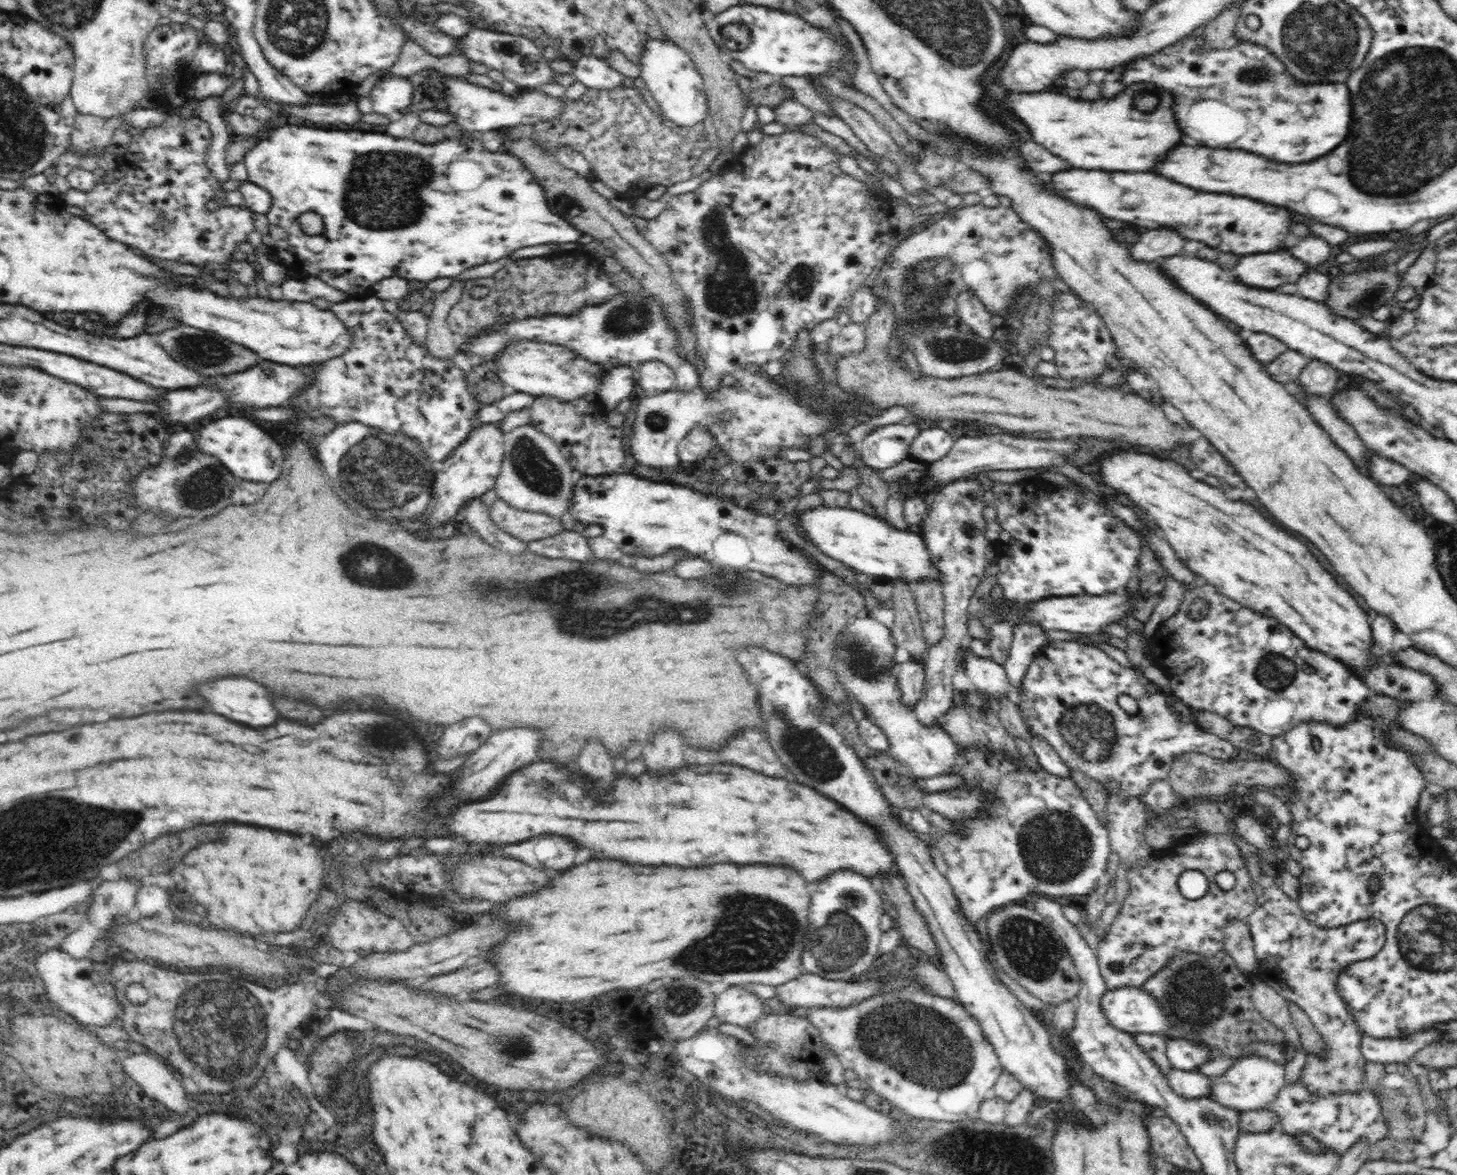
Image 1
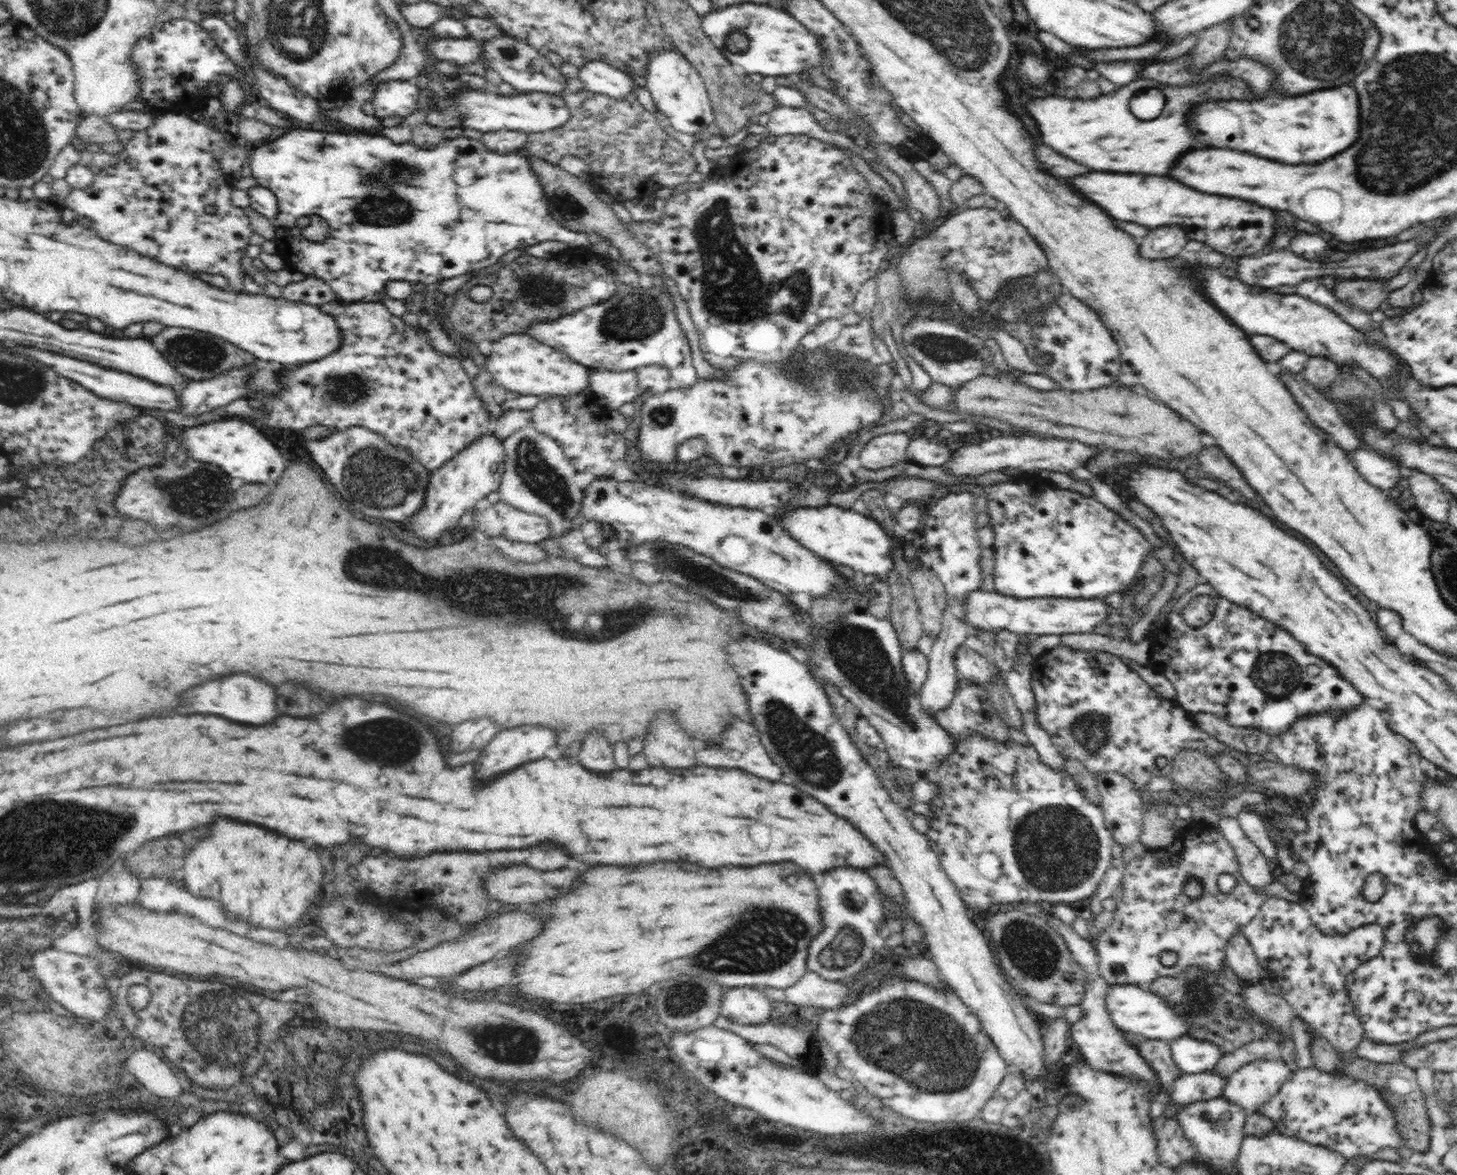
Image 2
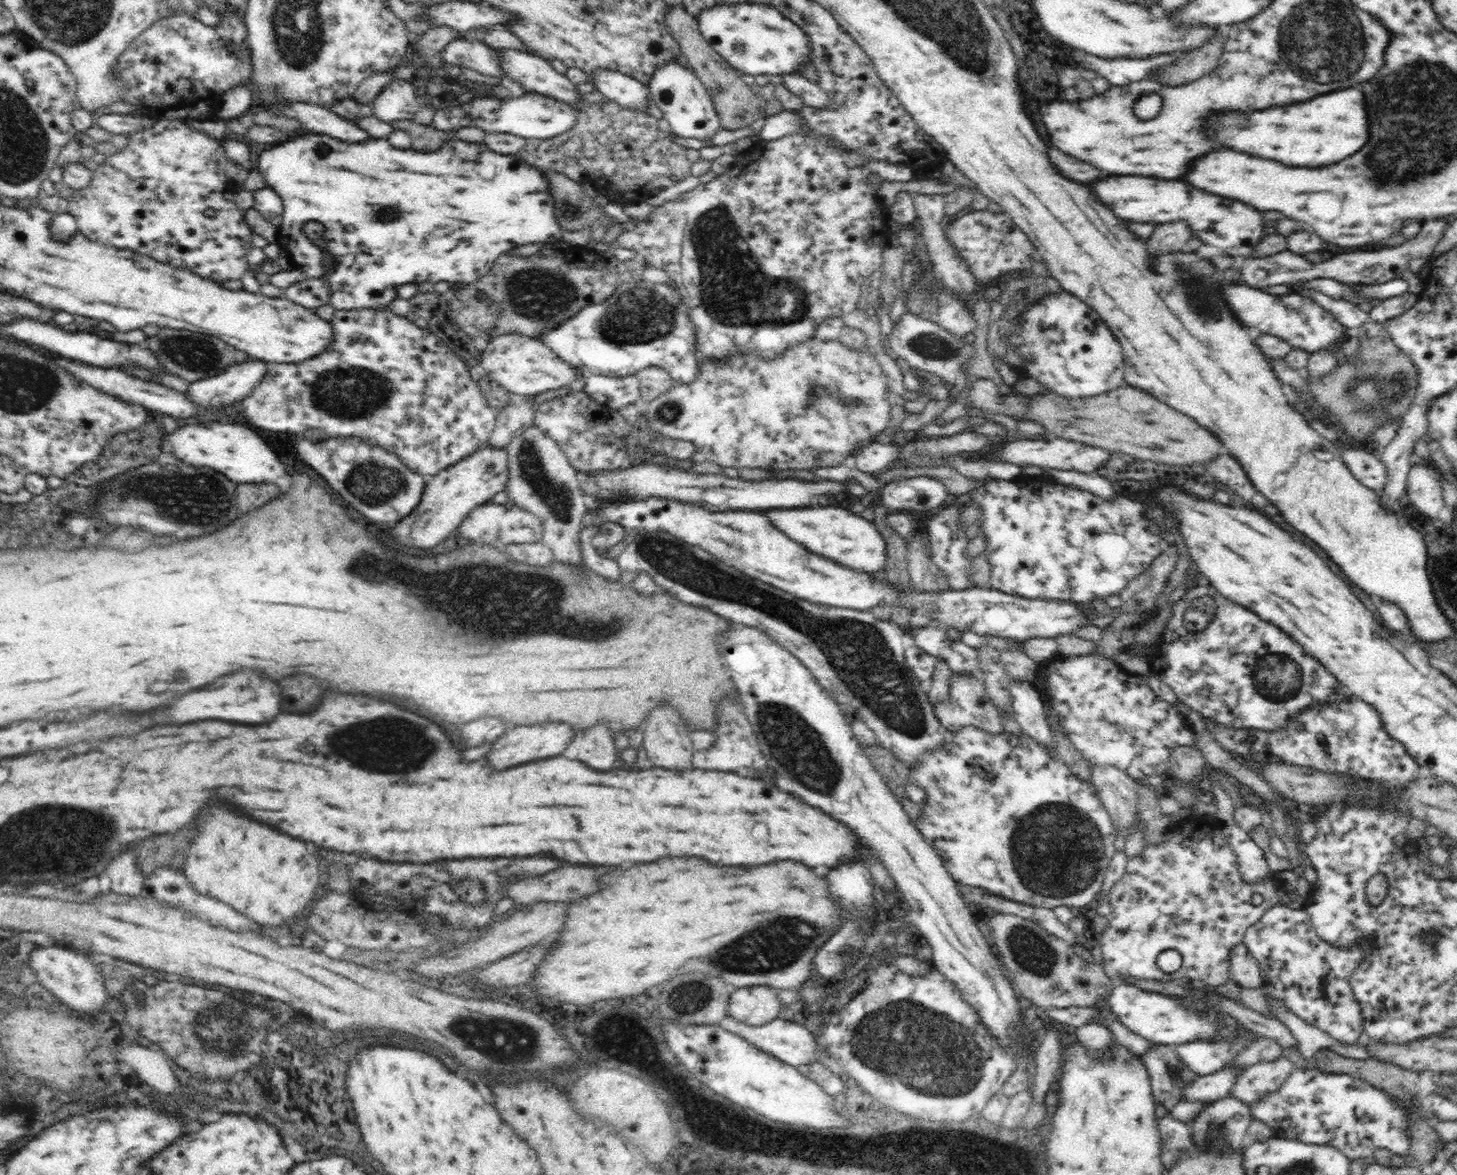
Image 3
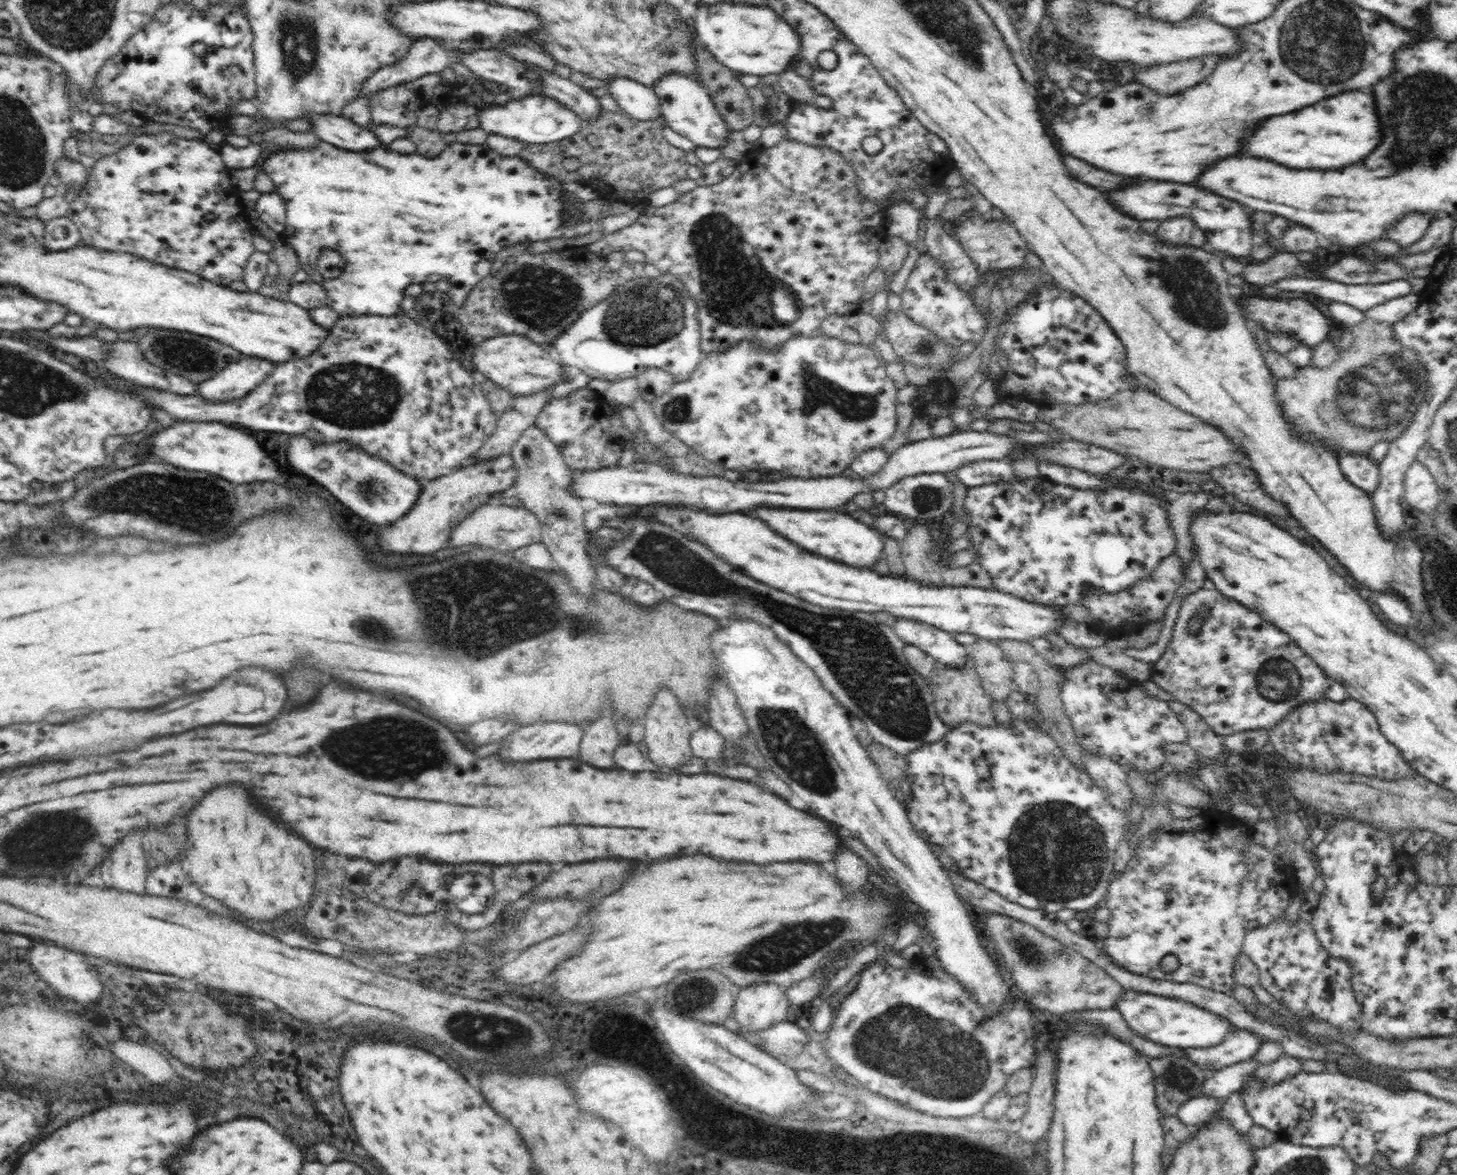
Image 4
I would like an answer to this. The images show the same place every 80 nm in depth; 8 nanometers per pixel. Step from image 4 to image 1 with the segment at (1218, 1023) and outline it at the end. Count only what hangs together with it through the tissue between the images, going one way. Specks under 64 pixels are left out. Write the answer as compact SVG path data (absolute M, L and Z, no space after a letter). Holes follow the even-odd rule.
M1120 987L1108 990L1104 996L1100 998L1100 1008L1108 1022L1124 1032L1131 1033L1132 1035L1142 1034L1158 1034L1162 1035L1164 1030L1168 1030L1172 1026L1172 1022L1168 1021L1166 1013L1164 1013L1160 1003L1141 987Z

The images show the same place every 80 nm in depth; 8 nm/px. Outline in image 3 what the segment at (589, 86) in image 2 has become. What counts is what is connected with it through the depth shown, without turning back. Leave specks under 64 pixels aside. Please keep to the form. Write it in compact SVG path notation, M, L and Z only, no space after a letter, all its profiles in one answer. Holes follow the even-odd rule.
M598 68L588 76L593 80L594 87L608 100L638 113L644 113L648 109L648 100L651 98L648 84L605 68Z

